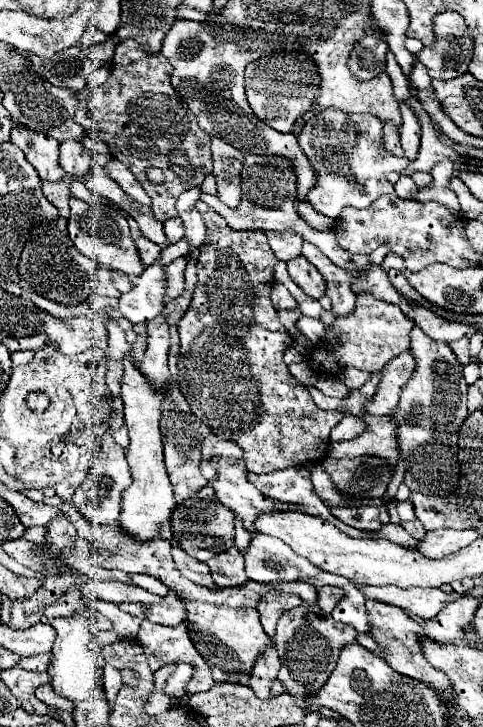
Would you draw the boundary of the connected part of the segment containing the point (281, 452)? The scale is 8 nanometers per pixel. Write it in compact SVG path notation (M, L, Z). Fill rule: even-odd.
M197 201L197 211L201 213L205 225L207 225L207 239L201 247L201 253L199 253L199 259L197 259L197 275L199 275L199 281L197 281L197 289L193 293L193 301L191 301L191 307L189 311L183 315L183 319L177 323L179 327L179 337L181 337L181 349L179 349L179 377L177 377L177 383L179 383L179 389L181 393L185 395L185 399L189 401L191 405L191 411L195 417L199 417L209 429L213 435L217 437L223 437L223 439L229 439L229 441L235 441L241 449L243 449L243 461L247 465L247 471L251 473L271 473L271 471L277 471L277 469L287 469L287 467L303 467L303 465L309 465L309 463L317 463L319 459L327 457L327 449L329 449L329 431L343 419L343 413L341 411L323 411L319 409L313 399L309 397L309 391L295 381L295 377L288 371L288 366L283 361L283 351L291 346L293 343L292 337L283 329L283 325L279 323L279 317L277 317L277 311L271 303L271 289L273 289L273 269L277 265L277 257L273 255L273 251L269 249L269 243L267 243L267 237L265 233L261 231L235 231L231 229L225 219L213 211L209 205L205 205L203 201ZM263 367L271 367L269 373L265 373Z

